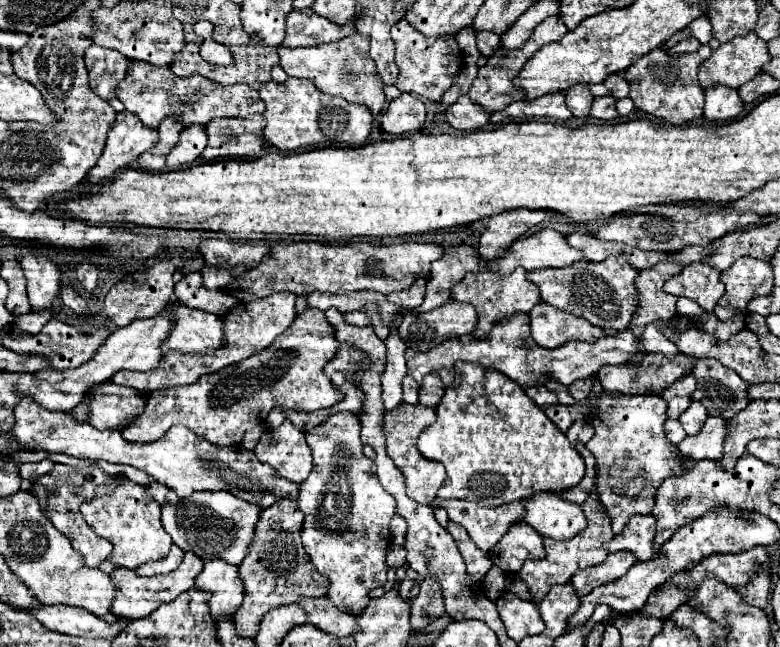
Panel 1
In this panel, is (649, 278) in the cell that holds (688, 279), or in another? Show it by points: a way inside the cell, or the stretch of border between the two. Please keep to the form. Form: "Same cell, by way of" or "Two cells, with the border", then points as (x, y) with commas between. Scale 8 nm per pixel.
Two cells, with the border (677, 298), (676, 296), (670, 295), (670, 293), (668, 293), (664, 289), (664, 285), (672, 277), (679, 275), (681, 273), (681, 268)

